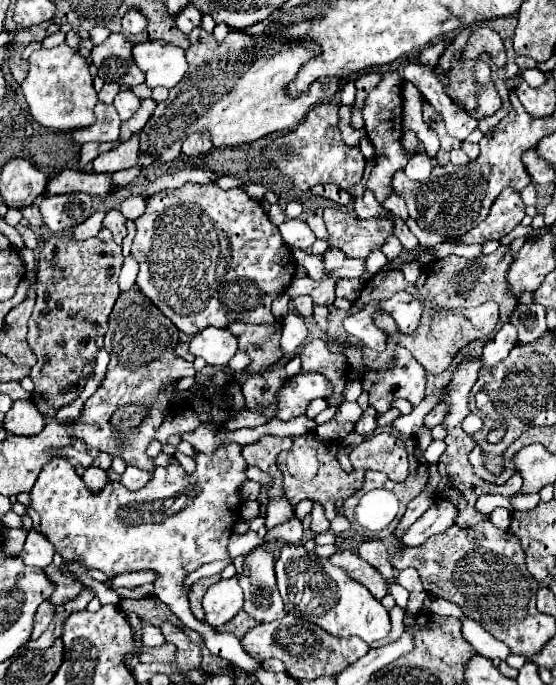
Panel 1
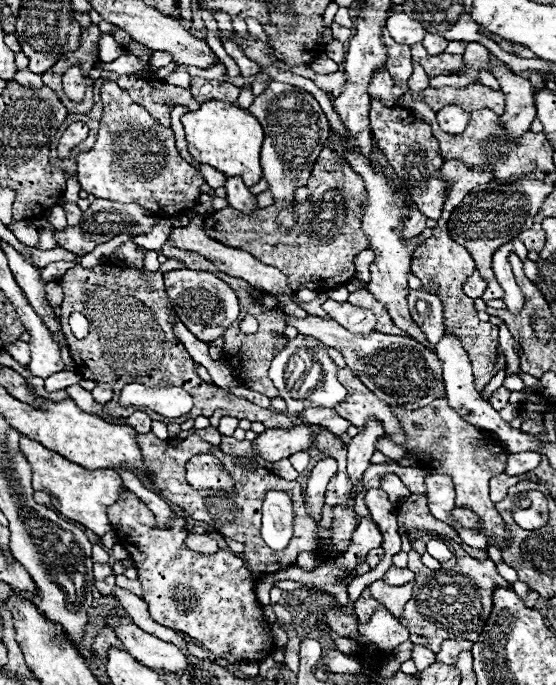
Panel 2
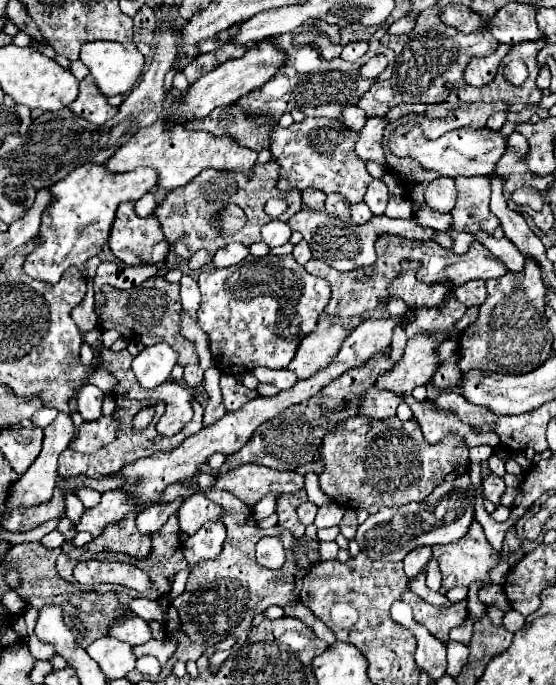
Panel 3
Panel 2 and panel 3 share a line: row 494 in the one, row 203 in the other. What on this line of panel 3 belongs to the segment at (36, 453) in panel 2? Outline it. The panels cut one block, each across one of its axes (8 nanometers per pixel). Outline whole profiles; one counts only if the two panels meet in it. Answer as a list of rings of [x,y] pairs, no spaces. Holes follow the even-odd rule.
[[[94,162],[72,170],[72,174],[52,186],[52,202],[42,216],[40,244],[26,258],[24,272],[36,280],[56,284],[66,268],[76,266],[86,278],[84,264],[90,256],[98,256],[102,252],[102,244],[108,240],[118,204],[126,200],[140,200],[156,186],[156,178],[158,174],[152,168],[136,168],[134,172],[112,174],[104,164]]]

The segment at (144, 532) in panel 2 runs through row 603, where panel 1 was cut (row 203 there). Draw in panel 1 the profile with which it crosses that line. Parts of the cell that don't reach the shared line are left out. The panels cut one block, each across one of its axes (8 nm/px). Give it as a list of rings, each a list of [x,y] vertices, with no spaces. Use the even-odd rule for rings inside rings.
[[[184,184],[176,190],[160,190],[146,198],[146,212],[136,218],[134,224],[136,238],[132,258],[140,264],[136,286],[180,332],[194,336],[208,326],[226,328],[228,322],[238,320],[246,324],[276,324],[270,304],[284,292],[282,280],[290,284],[296,262],[278,228],[268,220],[268,214],[242,188],[220,190],[214,184]],[[186,222],[200,222],[200,234],[196,234],[196,230],[188,232]],[[188,240],[194,244],[200,240],[200,256],[188,256],[188,252],[196,252],[188,250]]]

